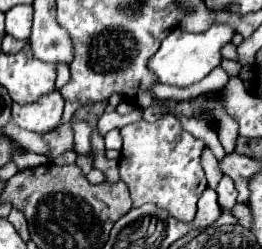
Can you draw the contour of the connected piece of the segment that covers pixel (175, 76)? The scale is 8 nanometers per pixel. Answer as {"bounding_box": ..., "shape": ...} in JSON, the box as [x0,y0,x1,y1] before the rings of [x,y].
{"bounding_box":[148,23,236,87],"shape":[[[214,23],[204,33],[184,33],[184,31],[176,29],[162,41],[158,53],[148,61],[148,69],[160,79],[160,83],[180,85],[180,87],[192,85],[196,81],[204,79],[212,69],[216,69],[220,65],[220,61],[222,61],[220,49],[232,41],[234,33],[236,31],[226,23]]]}

